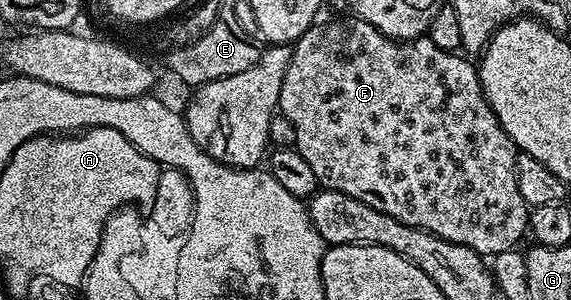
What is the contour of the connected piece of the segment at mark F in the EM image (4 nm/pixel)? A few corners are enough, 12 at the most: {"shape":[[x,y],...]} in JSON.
{"shape":[[355,16],[292,46],[279,113],[326,190],[481,256],[518,151],[479,69]]}

